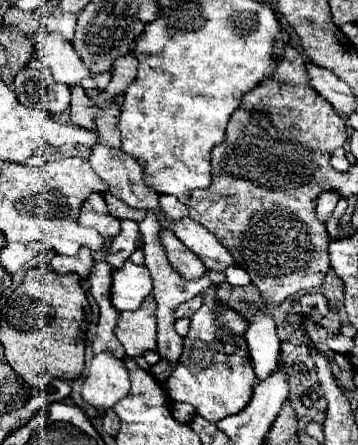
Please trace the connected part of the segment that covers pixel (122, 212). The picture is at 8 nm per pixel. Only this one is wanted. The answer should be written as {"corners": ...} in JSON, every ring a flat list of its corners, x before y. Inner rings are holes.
{"corners":[[108,191,104,193,104,199,108,203,108,209,110,209,110,215,114,215,116,219,132,219,136,223,140,223,144,217,146,217,146,211,142,209,134,209,126,203,122,203,120,199,114,199,114,195,110,195]]}

